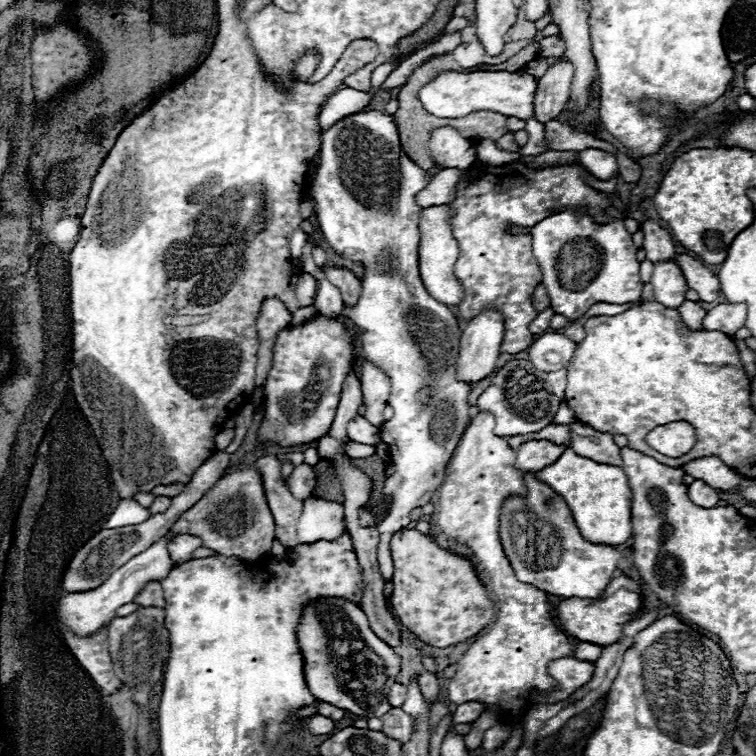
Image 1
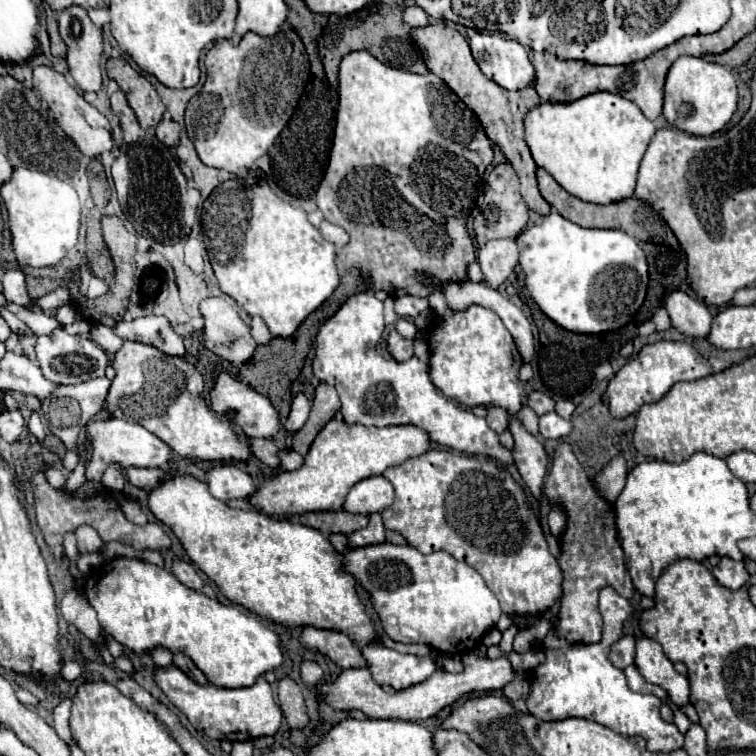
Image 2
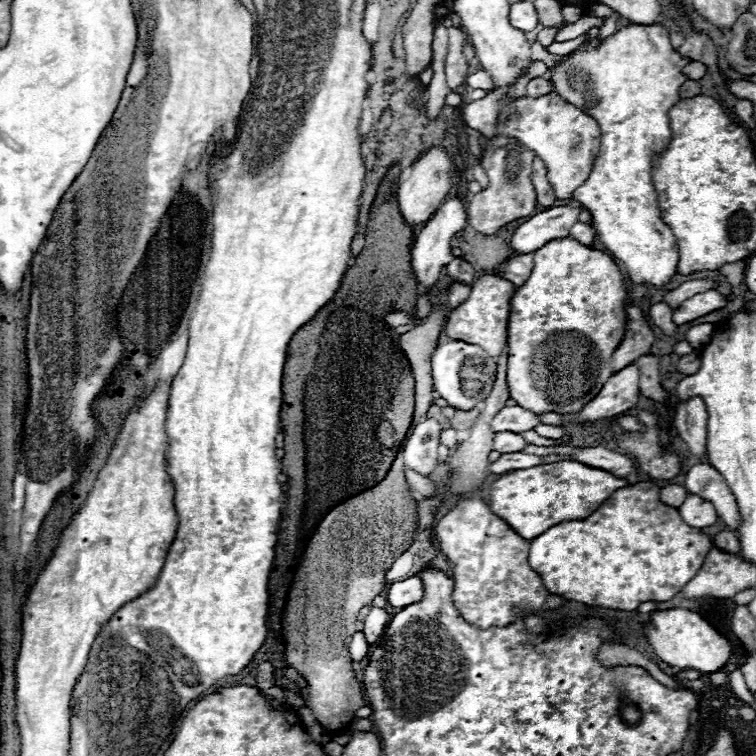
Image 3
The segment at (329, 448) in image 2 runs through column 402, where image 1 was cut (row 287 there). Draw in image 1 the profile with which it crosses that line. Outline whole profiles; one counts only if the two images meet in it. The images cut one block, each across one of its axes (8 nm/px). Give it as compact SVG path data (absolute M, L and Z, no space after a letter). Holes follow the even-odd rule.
M446 204L442 206L430 206L424 208L420 212L420 244L418 244L418 270L420 270L420 278L428 290L428 294L436 300L440 300L442 304L448 306L456 306L460 304L460 300L464 298L462 286L460 282L454 278L452 268L458 260L458 242L452 236L452 226L450 226L450 208Z

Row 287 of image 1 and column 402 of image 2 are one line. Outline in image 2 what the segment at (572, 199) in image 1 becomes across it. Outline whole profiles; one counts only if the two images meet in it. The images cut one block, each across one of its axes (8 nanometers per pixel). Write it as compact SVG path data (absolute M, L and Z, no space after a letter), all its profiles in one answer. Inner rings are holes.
M430 450L388 468L382 476L390 480L396 490L394 504L382 512L384 526L400 532L406 542L422 554L444 550L456 560L472 566L500 600L504 614L540 614L550 610L554 602L562 598L564 574L548 550L546 536L524 488L510 476L506 468L496 466L496 462L488 458L480 460L476 456L464 456L450 450Z

